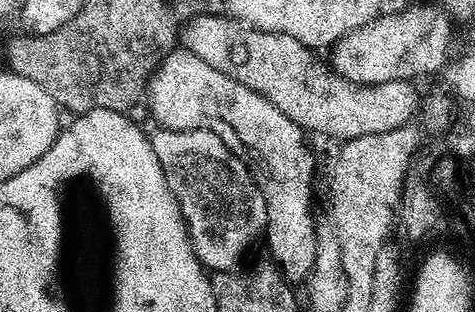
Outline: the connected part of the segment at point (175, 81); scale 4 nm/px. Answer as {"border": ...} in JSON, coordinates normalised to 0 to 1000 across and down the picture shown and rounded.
{"border":[[[358,160],[322,221],[309,256],[309,333],[322,356],[328,391],[343,410],[368,417],[436,417],[453,429],[486,481],[491,500],[501,500],[516,538],[541,587],[541,606],[554,622],[554,647],[562,673],[558,702],[556,766],[566,766],[566,808],[587,849],[594,875],[611,901],[640,901],[659,869],[659,846],[672,817],[667,756],[659,747],[659,679],[651,670],[651,638],[659,628],[659,487],[642,465],[644,426],[596,353],[587,353],[562,314],[537,301],[520,276],[495,263],[495,250],[478,250],[453,212],[436,212],[427,186],[408,167]]]}

